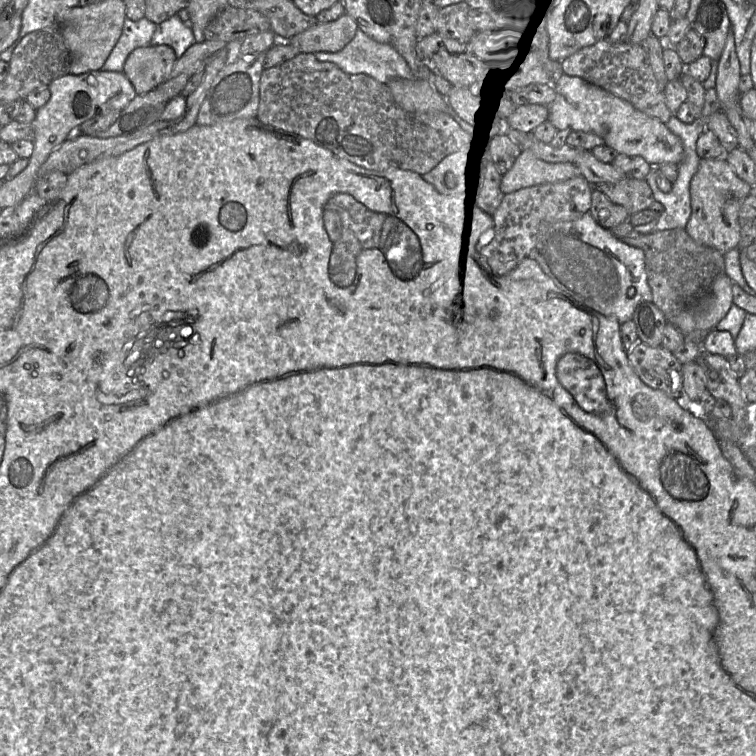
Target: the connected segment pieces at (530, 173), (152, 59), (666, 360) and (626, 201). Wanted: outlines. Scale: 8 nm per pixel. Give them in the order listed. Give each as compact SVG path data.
M522 150L511 170L503 176L501 189L504 194L511 194L523 188L561 182L580 175L574 163L549 163L529 150Z
M168 45L139 47L129 54L122 72L137 94L145 94L166 79L176 60L173 48Z
M636 344L626 352L630 365L646 385L679 399L683 396L682 366L674 354L662 346Z
M627 176L615 183L605 183L597 187L613 203L623 206L632 215L650 209L655 201L646 179Z

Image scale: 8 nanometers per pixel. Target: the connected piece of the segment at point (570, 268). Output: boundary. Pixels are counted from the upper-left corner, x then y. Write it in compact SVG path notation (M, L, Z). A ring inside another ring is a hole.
M590 213L576 220L548 224L529 258L534 259L564 293L595 312L615 318L621 325L632 320L640 303L652 301L644 250L617 238ZM630 288L636 291L633 297L628 295Z

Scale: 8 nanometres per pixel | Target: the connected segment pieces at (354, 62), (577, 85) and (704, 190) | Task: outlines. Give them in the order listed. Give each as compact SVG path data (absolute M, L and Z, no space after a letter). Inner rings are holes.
M357 30L351 41L337 52L317 52L319 61L332 62L347 74L366 74L380 83L387 83L394 77L416 79L405 58L390 44L378 42L361 30Z
M564 74L554 87L556 96L548 106L548 119L557 130L594 133L603 138L606 146L618 153L629 157L642 157L651 165L678 165L682 161L684 148L680 138L672 133L665 123L641 112L629 102L577 76Z
M700 159L690 185L692 211L685 229L690 237L724 255L738 248L741 240L739 211L744 200L751 195L751 187L737 176L725 159Z

